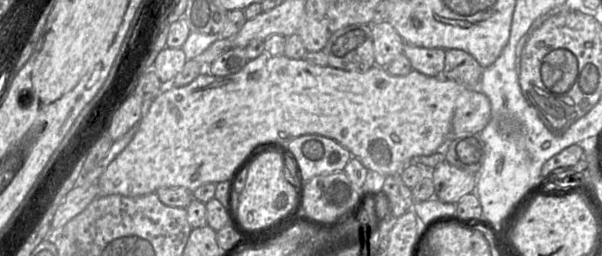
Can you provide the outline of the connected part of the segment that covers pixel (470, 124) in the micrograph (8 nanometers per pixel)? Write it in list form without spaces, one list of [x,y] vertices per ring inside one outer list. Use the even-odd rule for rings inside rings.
[[[463,89],[456,99],[452,135],[481,132],[488,124],[490,115],[490,100],[485,94],[472,89]]]

